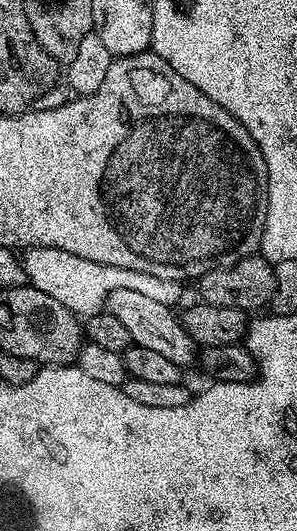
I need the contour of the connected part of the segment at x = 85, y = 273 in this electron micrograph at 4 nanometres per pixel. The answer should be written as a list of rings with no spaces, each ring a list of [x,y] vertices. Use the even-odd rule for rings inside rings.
[[[31,248],[24,253],[23,263],[25,279],[32,287],[43,290],[43,294],[51,294],[55,302],[63,302],[63,306],[78,314],[102,311],[106,307],[109,295],[115,290],[136,290],[138,294],[155,298],[155,302],[163,302],[170,306],[176,305],[176,300],[181,296],[182,285],[178,281],[155,278],[155,274],[143,274],[139,270],[87,262],[87,258],[67,254],[67,250]]]

